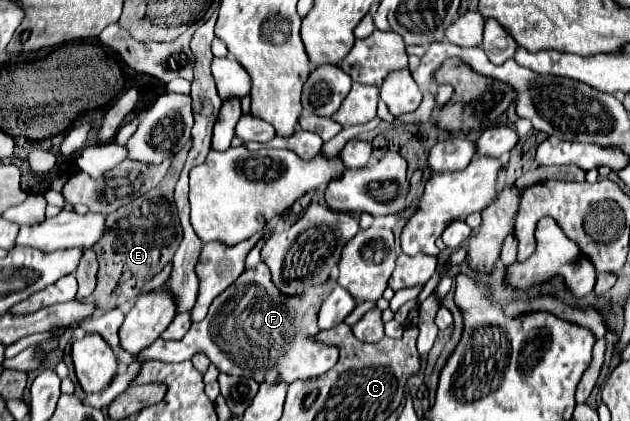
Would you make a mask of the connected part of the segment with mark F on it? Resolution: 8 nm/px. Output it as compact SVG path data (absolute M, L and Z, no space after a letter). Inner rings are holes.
M264 262L258 266L246 270L222 296L218 296L208 316L192 324L188 334L182 340L166 342L158 338L146 352L140 356L130 356L122 352L118 342L118 331L124 320L124 314L114 308L102 316L90 318L82 322L78 328L86 332L98 332L104 336L104 340L112 346L114 354L120 362L132 364L136 360L162 360L162 362L182 362L192 360L194 354L206 354L214 366L218 366L220 372L232 374L232 376L252 376L258 384L276 384L282 380L284 384L292 384L296 380L308 380L322 376L338 362L338 346L328 346L322 342L312 340L320 328L318 328L318 308L326 294L332 288L332 280L328 280L322 286L312 286L304 296L294 300L282 296L278 288L272 284L270 270Z

